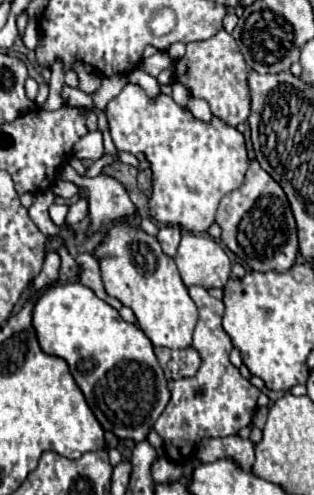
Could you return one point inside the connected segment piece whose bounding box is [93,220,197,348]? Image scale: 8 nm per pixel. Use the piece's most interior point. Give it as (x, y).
(134, 269)

